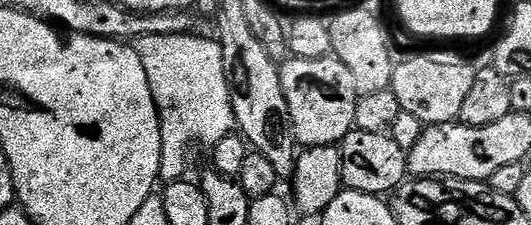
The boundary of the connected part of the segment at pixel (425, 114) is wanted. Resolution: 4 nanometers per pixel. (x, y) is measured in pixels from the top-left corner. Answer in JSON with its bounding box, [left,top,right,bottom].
[389,50,478,126]

